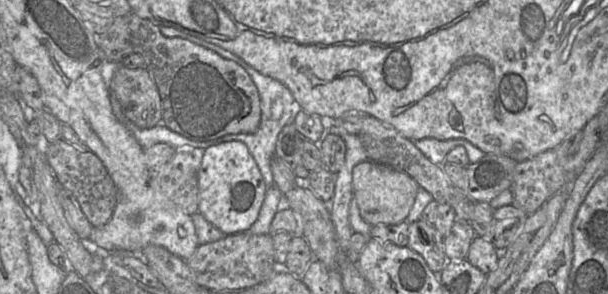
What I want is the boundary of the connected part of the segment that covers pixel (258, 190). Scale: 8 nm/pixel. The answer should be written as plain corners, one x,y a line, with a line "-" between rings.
241,141
205,149
198,170
198,212
225,235
247,231
256,221
267,191
256,161

